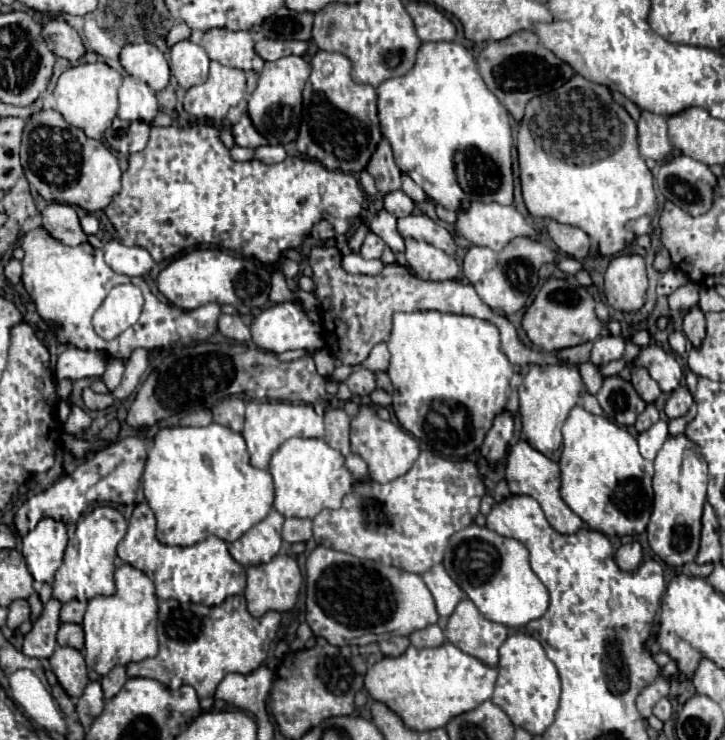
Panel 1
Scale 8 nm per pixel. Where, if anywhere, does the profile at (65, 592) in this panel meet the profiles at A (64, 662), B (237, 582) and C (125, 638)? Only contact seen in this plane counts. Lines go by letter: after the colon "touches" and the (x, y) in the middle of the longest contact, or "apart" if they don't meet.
A: apart
B: touches (122, 538)
C: touches (107, 595)

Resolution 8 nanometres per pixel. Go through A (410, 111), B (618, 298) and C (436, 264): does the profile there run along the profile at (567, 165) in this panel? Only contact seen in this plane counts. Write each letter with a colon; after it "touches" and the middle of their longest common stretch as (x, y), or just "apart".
A: touches (514, 140)
B: touches (618, 253)
C: apart

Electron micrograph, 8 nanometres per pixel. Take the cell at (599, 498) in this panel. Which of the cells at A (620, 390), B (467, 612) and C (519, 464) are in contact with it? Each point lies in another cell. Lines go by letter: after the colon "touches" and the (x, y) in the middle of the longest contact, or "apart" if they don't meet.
A: touches (614, 421)
B: apart
C: touches (564, 500)

